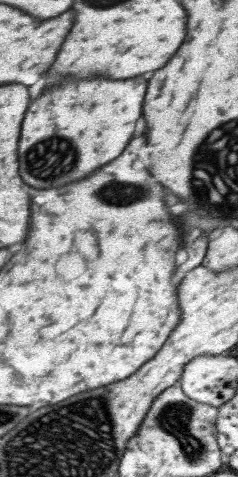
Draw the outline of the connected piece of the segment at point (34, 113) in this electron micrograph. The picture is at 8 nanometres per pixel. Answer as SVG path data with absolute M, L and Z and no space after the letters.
M91 77L83 81L67 81L39 95L27 107L21 123L17 145L21 179L35 189L61 187L79 181L79 177L87 177L103 163L113 161L135 131L143 93L143 77L131 77L125 81Z

